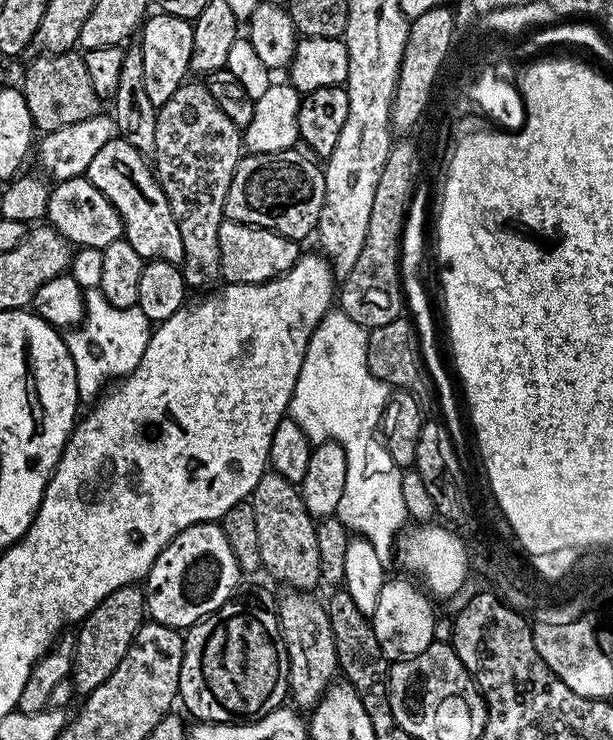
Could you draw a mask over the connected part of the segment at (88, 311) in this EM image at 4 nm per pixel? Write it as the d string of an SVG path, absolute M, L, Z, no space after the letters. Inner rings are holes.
M99 288L84 289L84 319L66 336L81 401L95 401L102 392L100 384L107 385L109 382L119 381L129 372L133 372L138 362L142 362L142 354L146 354L149 335L150 321L146 314L142 314L139 306L134 308L110 306L110 302L106 302Z

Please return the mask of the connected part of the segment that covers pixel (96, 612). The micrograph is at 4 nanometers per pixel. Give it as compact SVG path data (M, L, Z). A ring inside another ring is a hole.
M128 585L108 594L81 621L75 633L75 650L72 659L72 689L75 695L86 697L110 678L118 663L125 657L146 618L146 594L139 585Z

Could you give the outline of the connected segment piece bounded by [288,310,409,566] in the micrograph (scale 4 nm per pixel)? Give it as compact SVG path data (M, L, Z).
M328 311L306 346L288 412L313 445L335 440L346 450L346 490L342 490L342 502L338 502L335 519L342 521L349 533L369 540L378 558L388 566L394 560L396 537L409 515L406 501L402 499L401 469L378 439L380 417L384 415L390 388L370 374L370 366L366 366L367 345L365 328L344 312Z

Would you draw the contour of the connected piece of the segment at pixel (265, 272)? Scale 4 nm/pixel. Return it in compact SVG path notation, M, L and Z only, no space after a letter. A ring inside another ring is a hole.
M225 219L224 225L218 230L218 254L220 255L220 275L229 284L265 284L268 280L274 280L276 277L286 274L296 264L302 255L301 245L297 241L286 238L277 232L271 232L269 228L255 228L252 224L239 224L233 220Z

